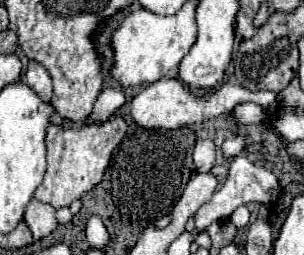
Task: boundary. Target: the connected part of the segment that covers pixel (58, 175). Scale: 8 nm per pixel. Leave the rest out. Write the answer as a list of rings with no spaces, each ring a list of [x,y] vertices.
[[[112,117],[104,123],[84,125],[82,129],[64,129],[60,125],[50,125],[46,133],[47,168],[44,181],[34,191],[34,197],[42,203],[52,205],[54,209],[66,207],[72,201],[80,199],[92,187],[102,181],[104,169],[110,163],[114,149],[126,135],[126,121],[122,117]]]

